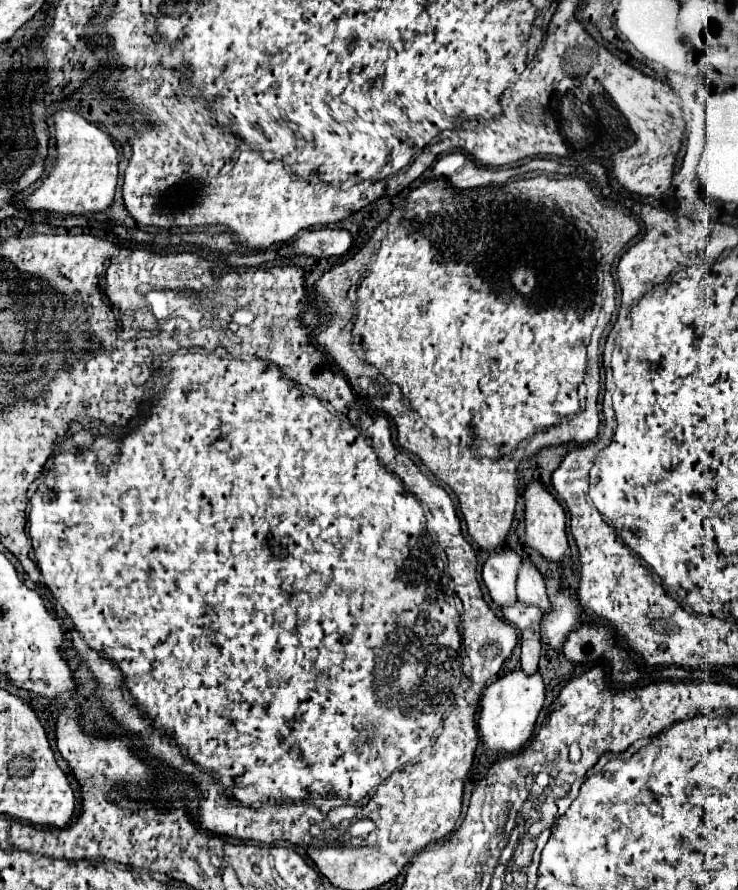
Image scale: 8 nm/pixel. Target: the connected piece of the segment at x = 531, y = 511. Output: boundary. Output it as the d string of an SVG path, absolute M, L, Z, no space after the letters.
M530 483L526 493L526 545L546 561L560 561L568 551L566 515L558 501L538 483Z

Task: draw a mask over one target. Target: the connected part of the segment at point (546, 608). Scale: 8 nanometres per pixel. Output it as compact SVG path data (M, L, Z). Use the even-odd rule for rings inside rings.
M524 561L518 573L518 585L516 585L518 601L524 605L536 605L544 613L550 613L550 601L546 597L546 585L538 569L530 563Z

